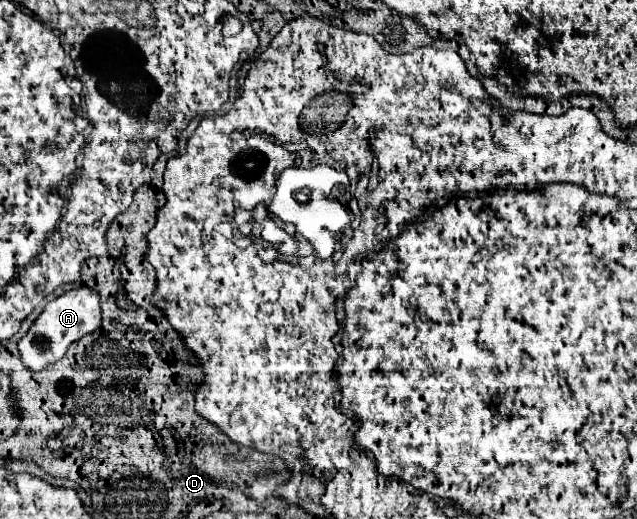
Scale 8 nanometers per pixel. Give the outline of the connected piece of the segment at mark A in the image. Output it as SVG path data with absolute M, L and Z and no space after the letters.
M89 287L69 289L61 297L47 303L45 311L33 323L29 333L19 341L21 359L31 371L41 371L45 365L59 361L73 341L81 339L87 333L93 333L99 327L101 327L99 293L89 289Z

